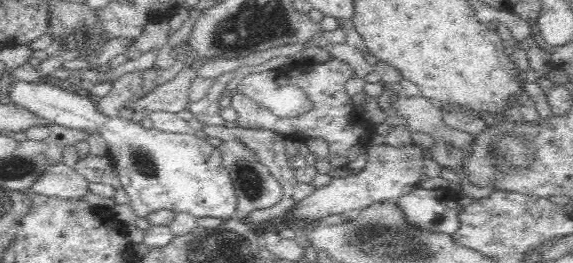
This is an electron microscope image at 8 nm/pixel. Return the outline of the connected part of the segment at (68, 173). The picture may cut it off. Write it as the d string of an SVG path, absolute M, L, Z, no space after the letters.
M62 162L44 171L30 188L43 197L77 199L88 195L88 184L83 175Z

